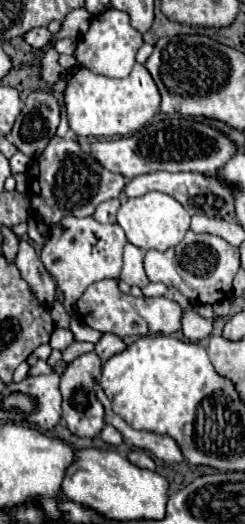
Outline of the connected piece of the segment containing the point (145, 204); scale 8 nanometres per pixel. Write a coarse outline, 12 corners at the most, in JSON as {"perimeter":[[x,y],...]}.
{"perimeter":[[126,199],[118,225],[144,251],[176,247],[190,227],[176,199]]}

